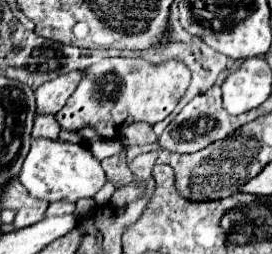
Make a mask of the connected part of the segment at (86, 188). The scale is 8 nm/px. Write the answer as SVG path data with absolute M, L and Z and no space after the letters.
M33 139L31 151L23 163L19 181L33 197L45 199L49 203L53 201L75 203L81 197L93 197L93 193L97 193L105 185L105 173L103 173L101 163L93 159L91 151L83 145Z

